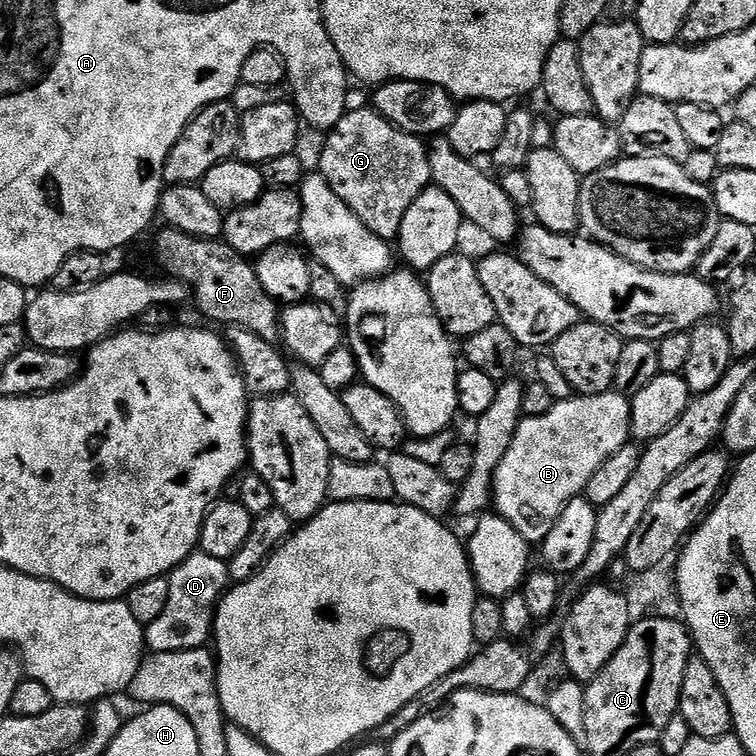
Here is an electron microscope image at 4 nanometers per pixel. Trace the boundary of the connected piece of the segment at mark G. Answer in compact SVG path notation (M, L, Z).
M371 106L365 108L349 107L344 117L334 126L332 131L323 137L324 149L320 152L319 175L326 178L326 182L354 210L358 222L366 226L378 238L392 242L397 239L402 230L402 218L406 218L406 210L432 184L430 174L430 158L428 157L428 144L421 137L406 134L398 126L394 126Z

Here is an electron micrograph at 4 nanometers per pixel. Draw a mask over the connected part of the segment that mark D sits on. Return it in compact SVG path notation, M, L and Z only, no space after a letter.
M199 550L194 551L169 573L168 581L170 595L165 613L145 629L147 647L152 652L205 647L215 627L216 607L231 583L227 561L213 558Z

